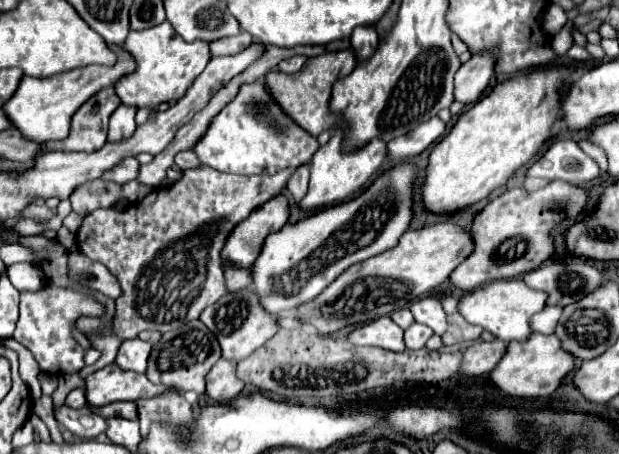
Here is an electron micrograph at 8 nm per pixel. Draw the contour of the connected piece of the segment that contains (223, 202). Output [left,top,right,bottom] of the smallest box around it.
[78,164,292,378]

